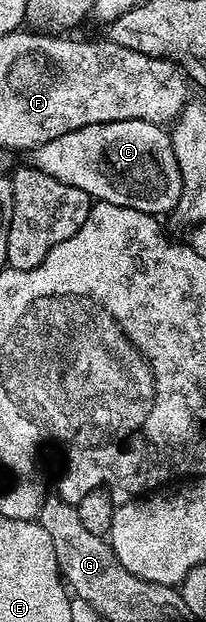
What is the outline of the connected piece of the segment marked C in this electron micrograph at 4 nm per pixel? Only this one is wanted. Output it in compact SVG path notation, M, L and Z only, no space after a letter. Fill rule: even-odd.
M150 121L91 123L28 150L27 157L32 168L51 175L51 179L59 179L59 183L87 191L94 202L106 201L154 215L172 214L179 203L181 176L179 163L175 163L172 136Z

